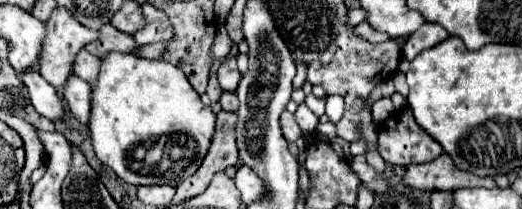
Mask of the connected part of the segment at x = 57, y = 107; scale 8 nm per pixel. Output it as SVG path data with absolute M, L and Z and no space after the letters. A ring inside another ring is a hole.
M27 69L19 77L29 91L31 105L51 121L59 119L63 113L63 103L61 103L57 91L53 89L53 85L49 85L35 69Z

